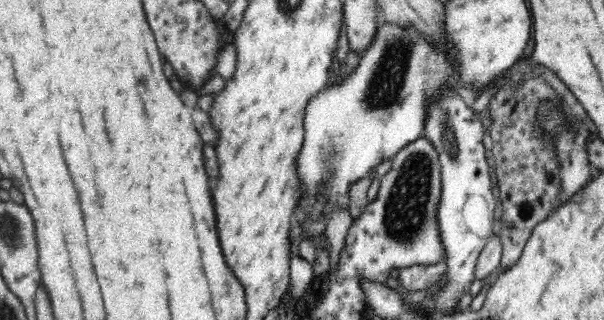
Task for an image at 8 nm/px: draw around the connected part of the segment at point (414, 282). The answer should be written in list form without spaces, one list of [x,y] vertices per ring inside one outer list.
[[[445,262],[433,263],[433,265],[411,265],[411,267],[400,267],[397,280],[406,290],[424,290],[432,287],[445,271]]]

